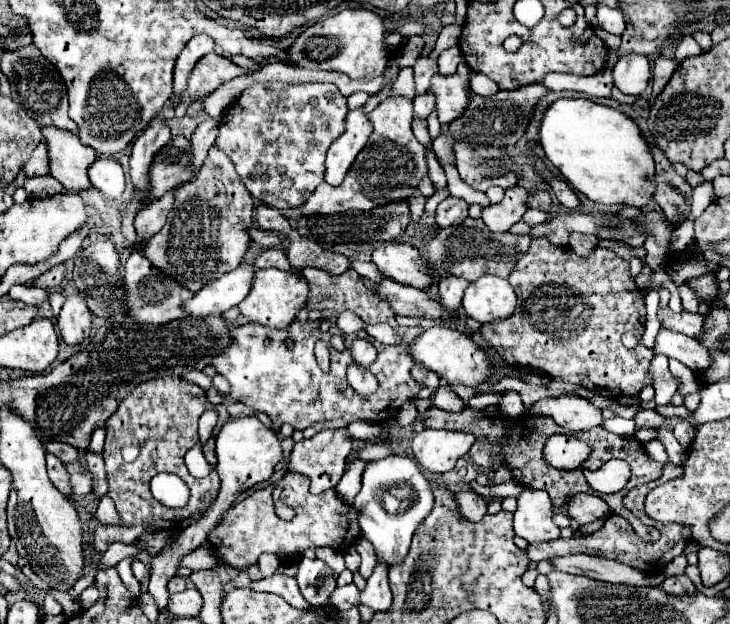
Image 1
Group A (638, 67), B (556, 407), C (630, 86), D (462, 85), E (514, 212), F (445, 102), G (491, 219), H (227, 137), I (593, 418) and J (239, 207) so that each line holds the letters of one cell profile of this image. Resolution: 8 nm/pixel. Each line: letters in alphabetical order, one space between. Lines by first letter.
A C
B I
D F
E G
H
J

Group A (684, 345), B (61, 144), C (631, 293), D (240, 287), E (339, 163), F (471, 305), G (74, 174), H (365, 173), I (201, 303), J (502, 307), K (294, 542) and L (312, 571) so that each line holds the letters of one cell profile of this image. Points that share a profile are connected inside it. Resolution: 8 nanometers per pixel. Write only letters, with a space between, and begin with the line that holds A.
A
B G
C
D I
E
F J
H
K
L

